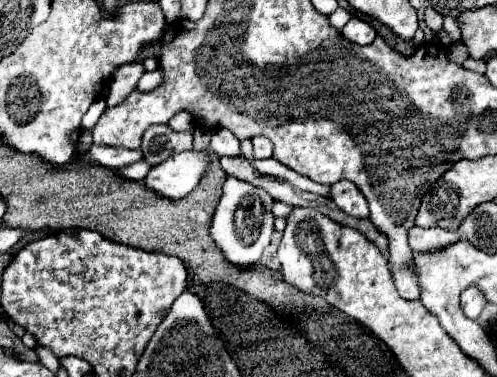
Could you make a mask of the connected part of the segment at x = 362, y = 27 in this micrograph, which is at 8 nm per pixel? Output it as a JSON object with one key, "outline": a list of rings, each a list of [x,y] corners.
{"outline":[[[351,18],[349,22],[347,22],[347,26],[343,28],[343,32],[341,32],[349,42],[353,42],[353,44],[359,44],[359,46],[367,46],[367,44],[371,44],[373,40],[375,40],[375,30],[365,22],[365,20],[361,20],[361,18]]]}

